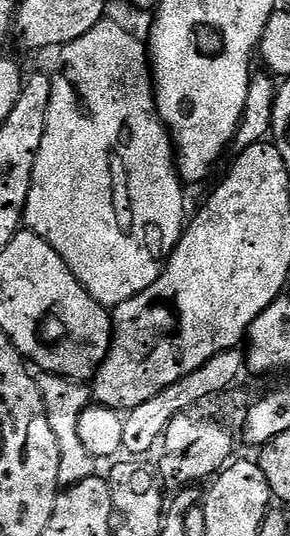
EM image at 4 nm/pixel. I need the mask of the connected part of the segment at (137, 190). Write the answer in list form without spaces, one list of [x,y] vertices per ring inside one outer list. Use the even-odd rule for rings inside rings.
[[[104,20],[96,24],[85,36],[77,36],[77,40],[67,43],[58,51],[59,71],[51,74],[51,95],[49,96],[49,112],[45,120],[45,132],[41,136],[41,148],[35,154],[35,167],[31,177],[29,200],[23,209],[23,220],[26,229],[32,230],[41,240],[45,240],[65,260],[65,264],[77,276],[77,280],[103,306],[114,308],[125,304],[125,300],[133,300],[145,288],[149,288],[161,276],[163,267],[170,258],[185,229],[183,218],[183,189],[178,169],[175,165],[175,147],[171,145],[171,135],[163,127],[159,113],[155,107],[155,84],[151,80],[151,64],[149,50],[139,38],[134,38],[123,26]]]

